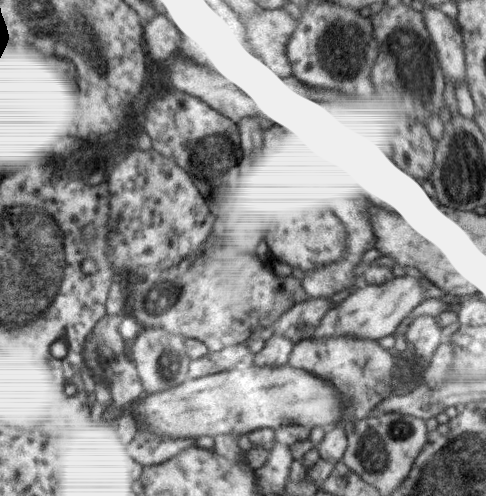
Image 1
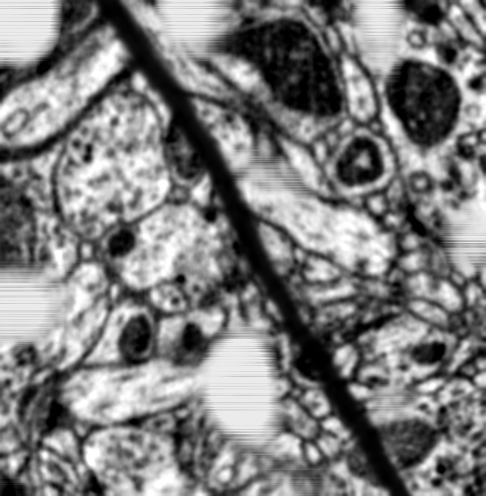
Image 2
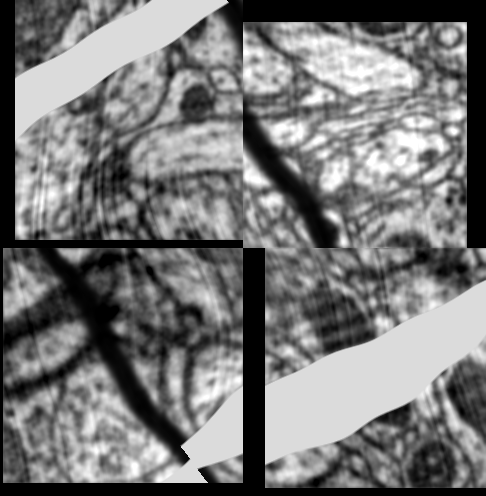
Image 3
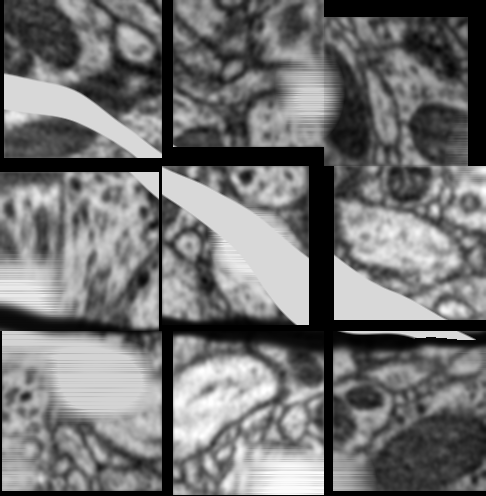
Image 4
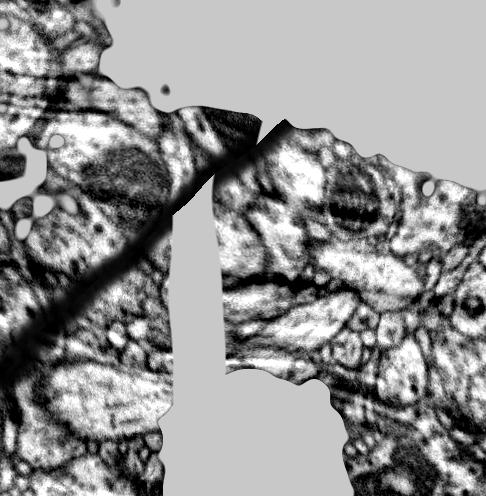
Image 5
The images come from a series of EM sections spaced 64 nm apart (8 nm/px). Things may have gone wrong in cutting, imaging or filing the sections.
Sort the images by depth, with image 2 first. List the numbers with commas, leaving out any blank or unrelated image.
2, 3, 4, 1, 5

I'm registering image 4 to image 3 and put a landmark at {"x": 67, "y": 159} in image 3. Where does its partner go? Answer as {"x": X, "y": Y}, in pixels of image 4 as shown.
{"x": 22, "y": 398}

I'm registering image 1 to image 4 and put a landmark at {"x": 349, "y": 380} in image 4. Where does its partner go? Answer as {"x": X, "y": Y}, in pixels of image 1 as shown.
{"x": 387, "y": 410}

